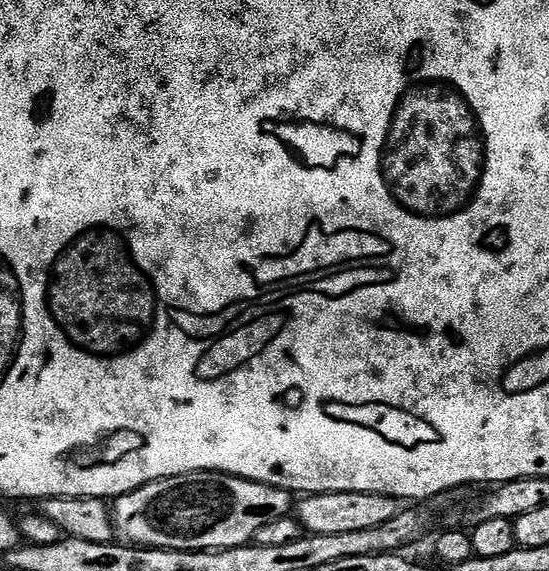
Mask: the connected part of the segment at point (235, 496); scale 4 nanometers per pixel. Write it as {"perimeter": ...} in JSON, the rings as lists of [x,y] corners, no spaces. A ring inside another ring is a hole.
{"perimeter":[[[192,471],[170,479],[156,479],[126,495],[112,500],[114,532],[126,544],[138,547],[161,547],[176,551],[219,551],[222,547],[244,547],[253,543],[255,533],[271,521],[286,518],[294,510],[295,499],[290,492],[226,475],[223,471]]]}

